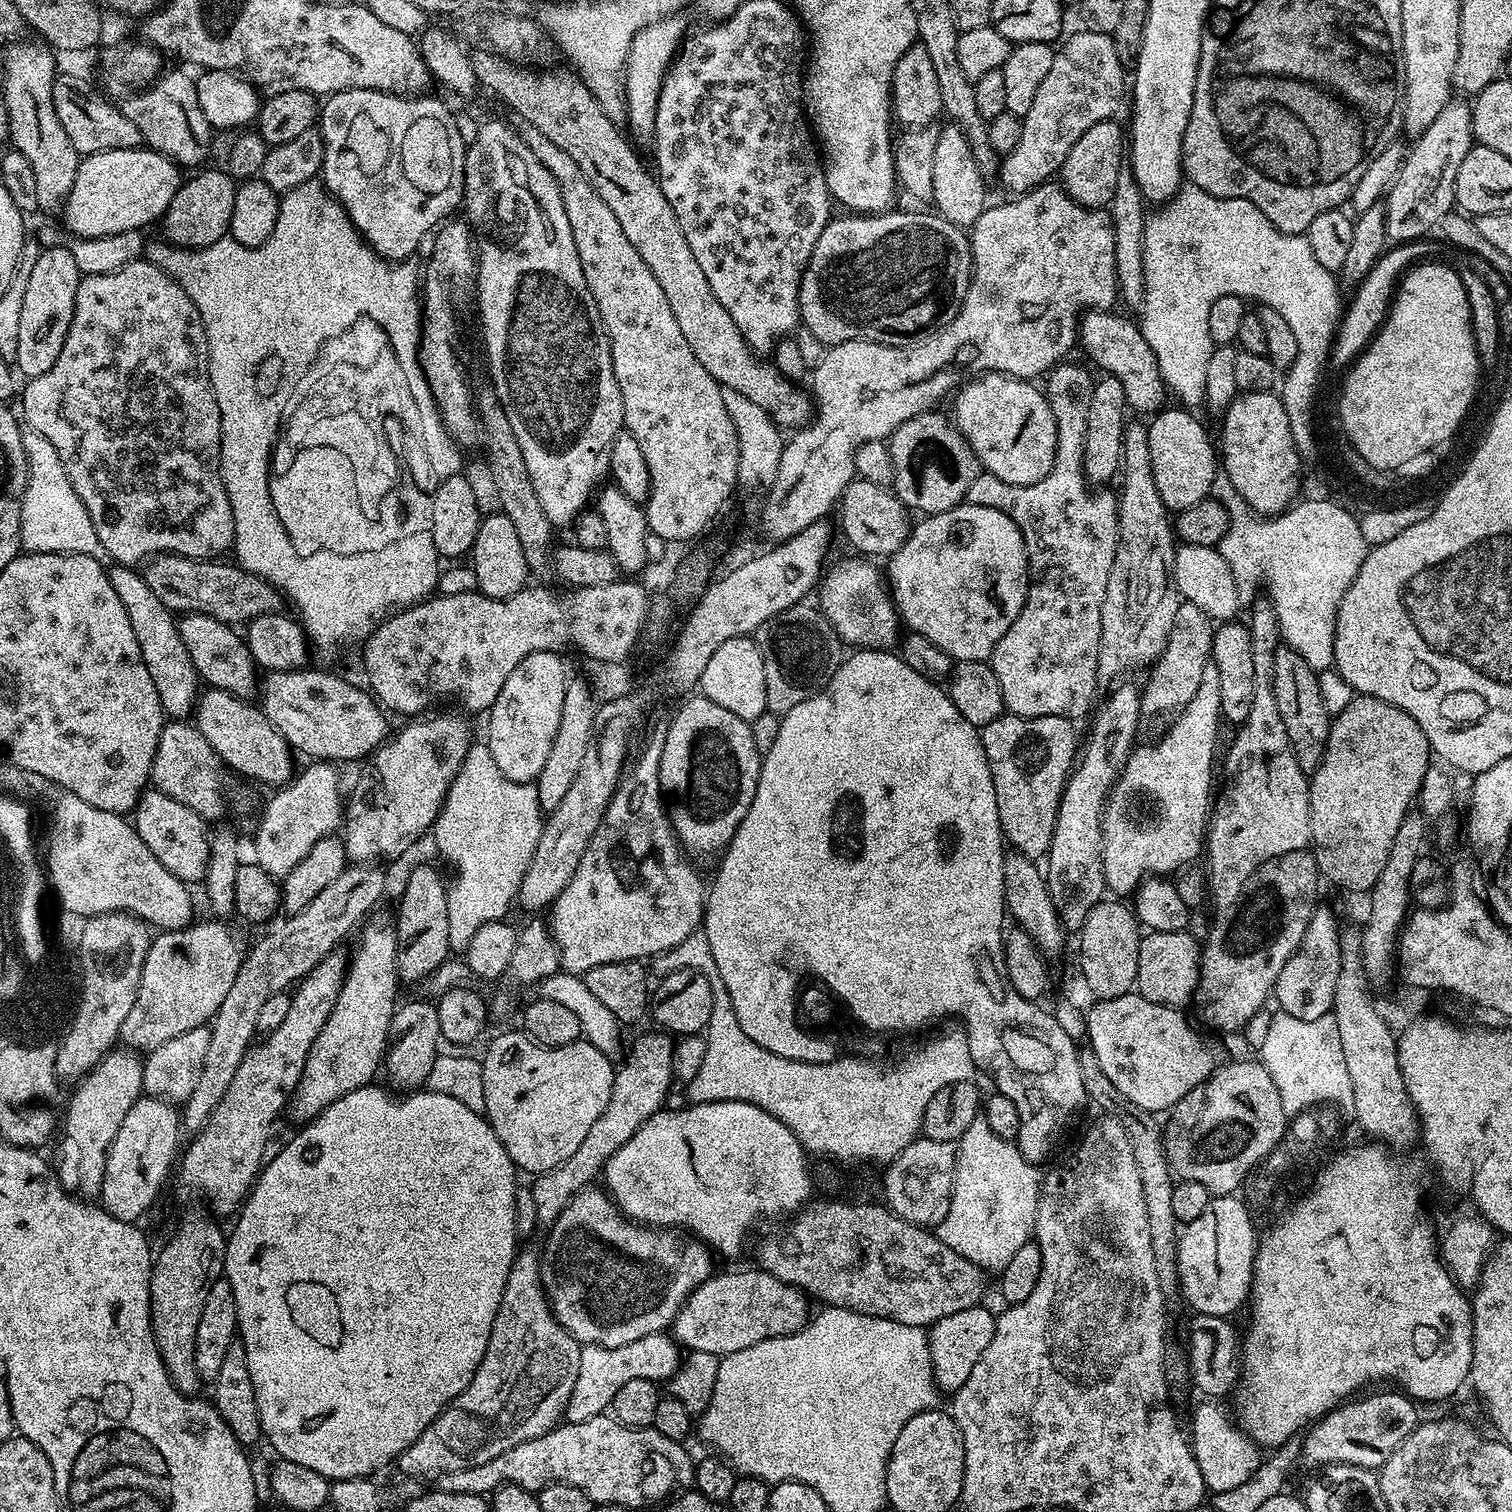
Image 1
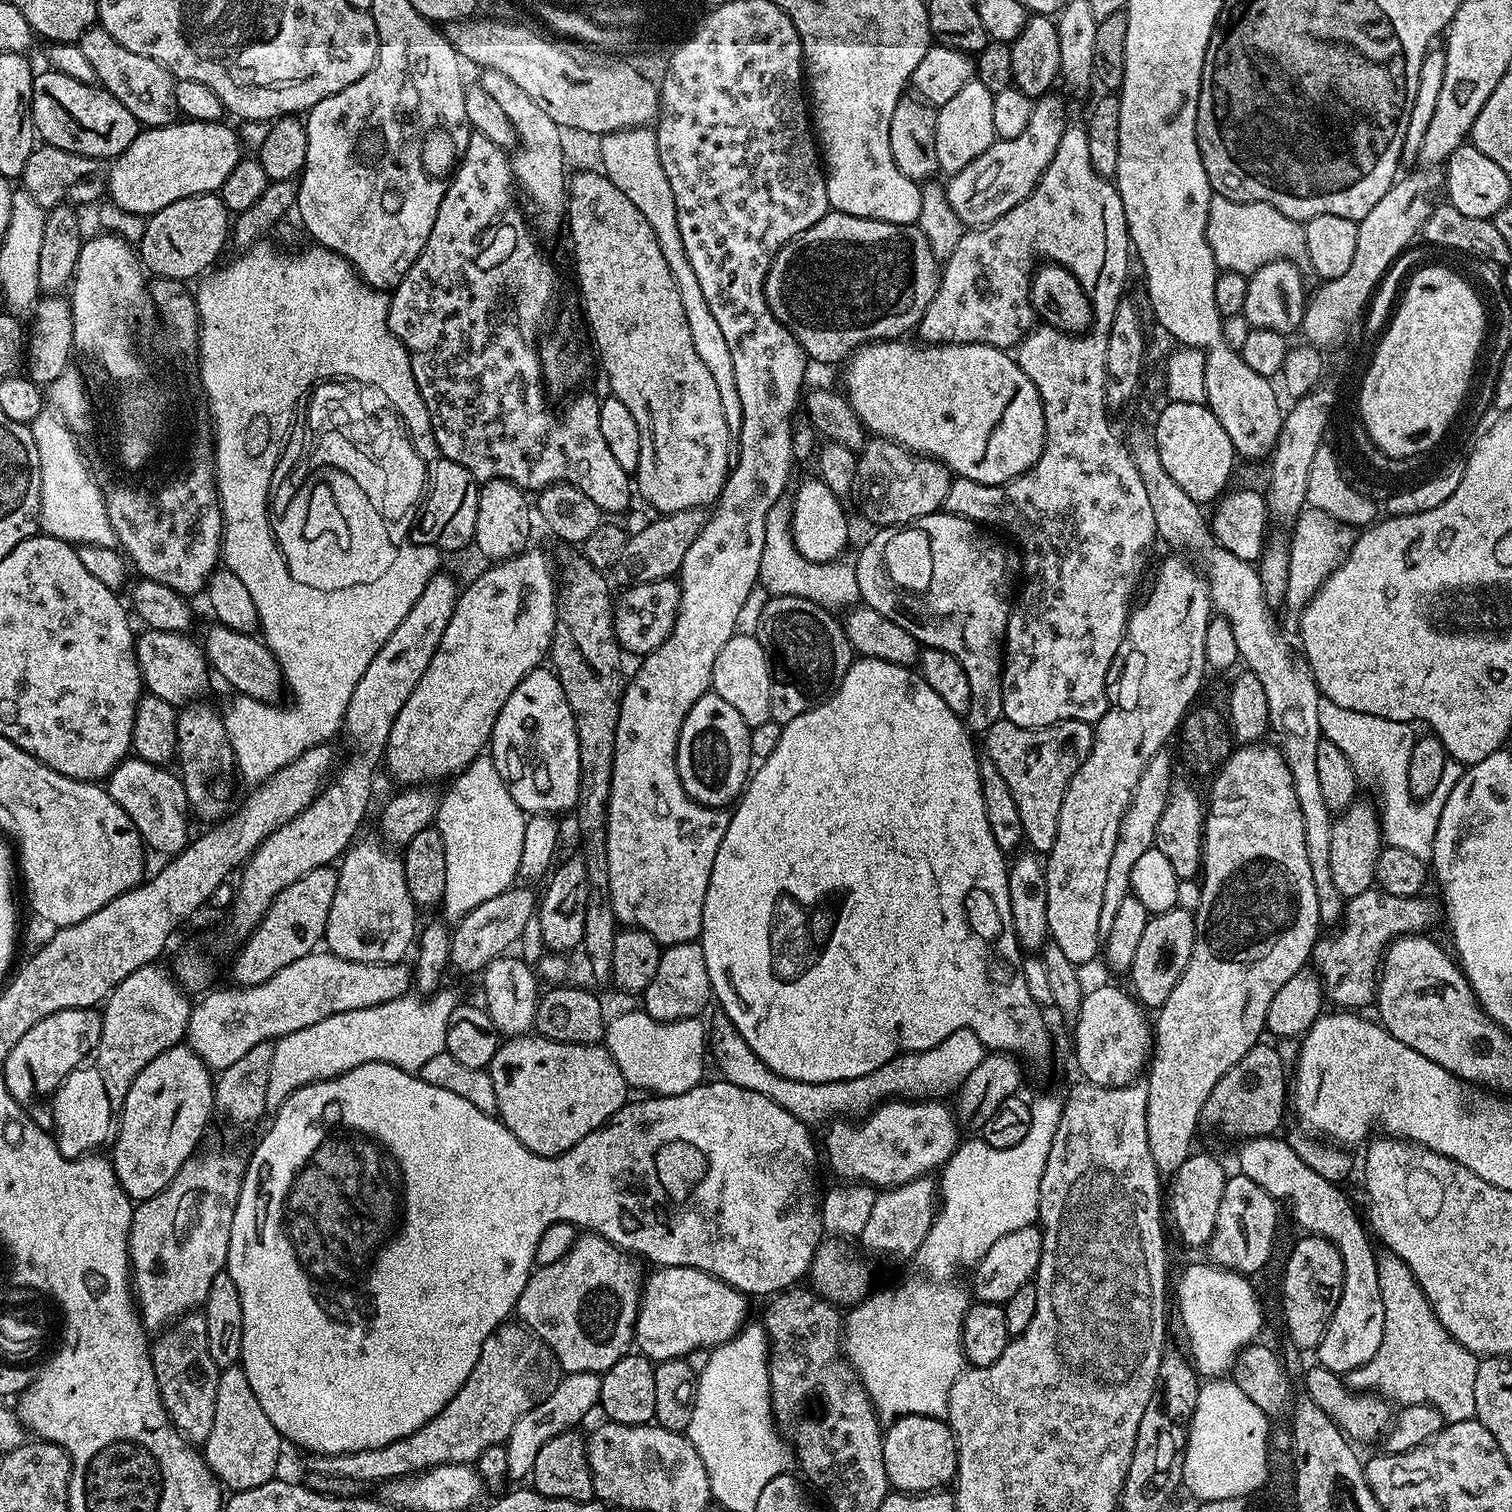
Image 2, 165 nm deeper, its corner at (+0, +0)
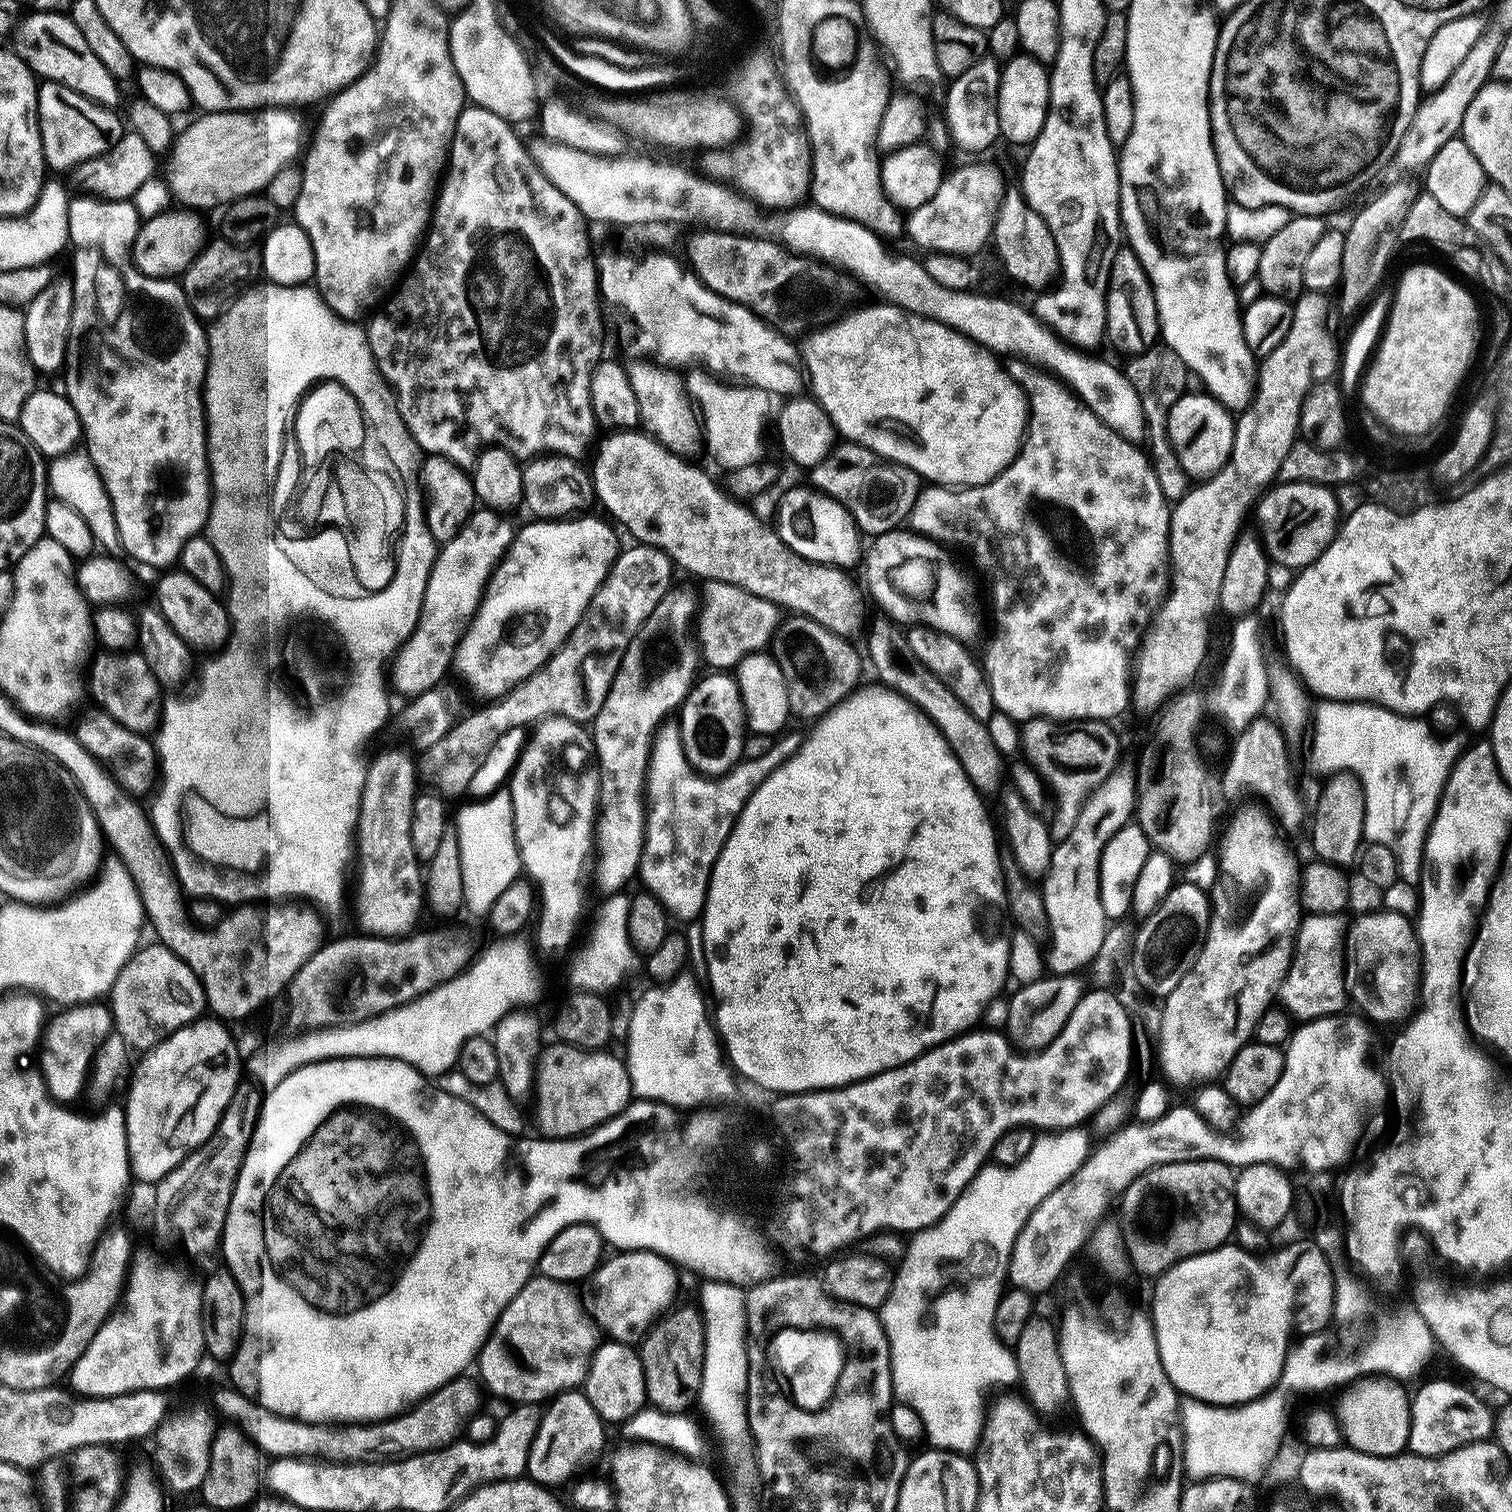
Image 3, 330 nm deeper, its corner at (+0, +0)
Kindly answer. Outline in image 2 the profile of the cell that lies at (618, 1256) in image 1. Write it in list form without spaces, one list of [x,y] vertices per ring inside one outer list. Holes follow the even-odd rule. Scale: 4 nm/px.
[[[595,1234],[577,1235],[572,1249],[558,1258],[558,1262],[545,1264],[533,1271],[516,1304],[515,1315],[529,1332],[535,1332],[548,1345],[565,1373],[603,1374],[610,1366],[614,1366],[614,1362],[626,1355],[634,1340],[636,1314],[640,1310],[642,1291],[639,1263],[641,1261],[635,1255],[616,1247],[609,1240]]]

